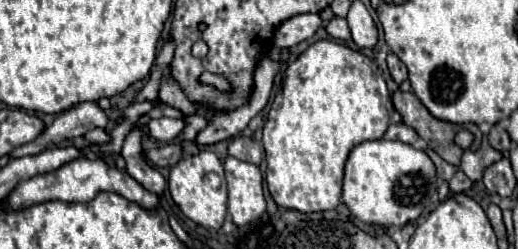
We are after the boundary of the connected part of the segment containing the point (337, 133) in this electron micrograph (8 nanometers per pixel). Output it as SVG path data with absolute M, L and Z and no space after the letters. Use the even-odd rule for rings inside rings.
M333 39L313 42L293 64L287 66L283 88L277 92L263 128L263 146L267 156L265 180L277 206L299 212L333 210L341 198L343 166L349 152L365 140L383 138L387 126L389 114L377 92L371 60Z

